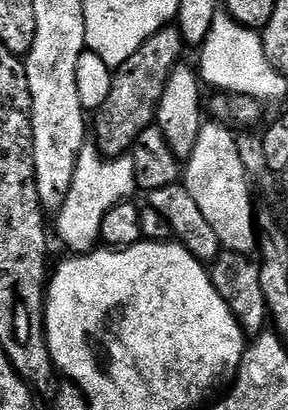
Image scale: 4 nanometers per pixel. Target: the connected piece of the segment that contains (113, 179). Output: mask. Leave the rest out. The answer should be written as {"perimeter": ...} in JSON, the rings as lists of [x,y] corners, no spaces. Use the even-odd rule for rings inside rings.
{"perimeter":[[[84,144],[77,155],[77,167],[73,171],[73,183],[69,187],[69,195],[65,195],[65,203],[53,217],[53,233],[60,237],[71,248],[75,255],[90,253],[101,241],[101,222],[105,215],[122,201],[134,198],[135,176],[133,175],[133,159],[129,155],[122,157],[104,157],[103,152],[94,144]]]}

